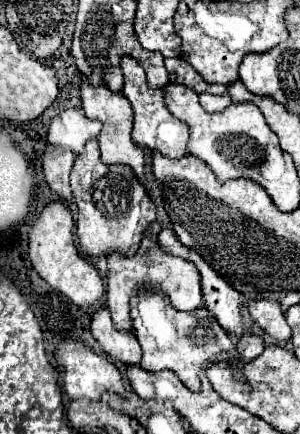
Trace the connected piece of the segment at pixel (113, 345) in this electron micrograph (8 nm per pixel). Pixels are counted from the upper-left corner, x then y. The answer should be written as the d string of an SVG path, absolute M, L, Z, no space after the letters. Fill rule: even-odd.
M98 309L92 315L92 335L114 361L120 361L124 365L140 363L140 357L142 357L140 343L132 333L118 331L114 327L108 309Z

